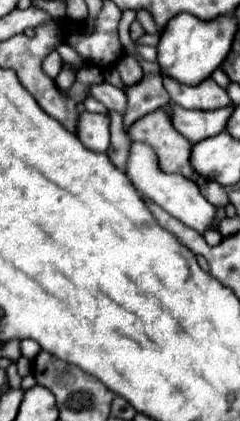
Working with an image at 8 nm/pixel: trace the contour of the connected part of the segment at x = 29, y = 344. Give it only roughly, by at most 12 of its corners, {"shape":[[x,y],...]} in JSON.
{"shape":[[22,340],[22,356],[34,360],[42,348],[34,340]]}

